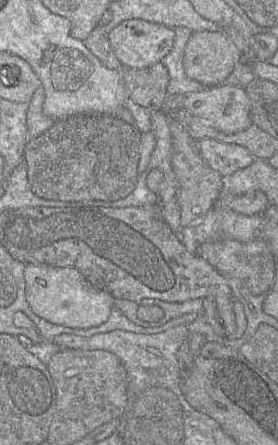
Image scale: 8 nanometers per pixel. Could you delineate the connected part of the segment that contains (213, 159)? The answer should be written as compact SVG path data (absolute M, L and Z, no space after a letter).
M215 139L197 141L200 154L206 164L223 178L250 166L255 158L243 146Z

